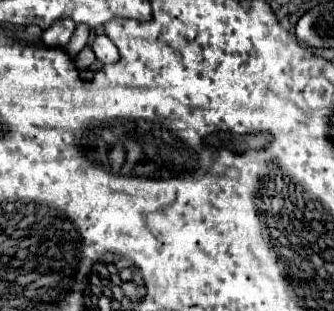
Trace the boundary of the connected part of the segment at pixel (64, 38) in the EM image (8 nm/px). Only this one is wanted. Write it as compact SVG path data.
M59 18L51 28L43 32L43 42L47 46L61 46L65 48L69 44L69 38L75 30L75 22L71 18Z

